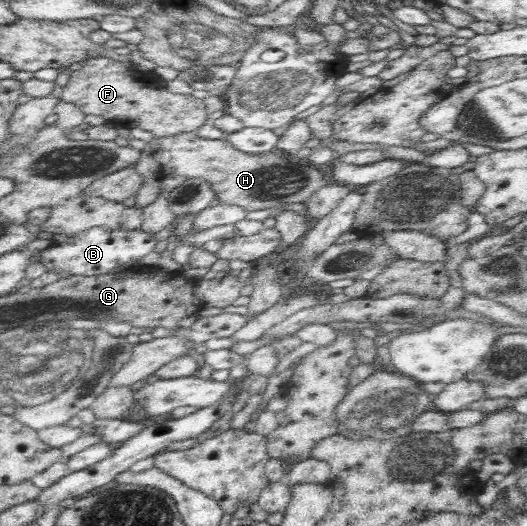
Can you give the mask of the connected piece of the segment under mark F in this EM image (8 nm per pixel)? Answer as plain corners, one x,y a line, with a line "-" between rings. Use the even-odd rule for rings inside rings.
105,56
87,60
79,70
71,73
59,98
62,102
75,104
85,115
96,114
106,121
131,123
135,127
150,131
158,138
197,131
202,124
209,122
202,99
180,96
166,87
152,88
152,84
138,81
138,72
132,70
132,64

